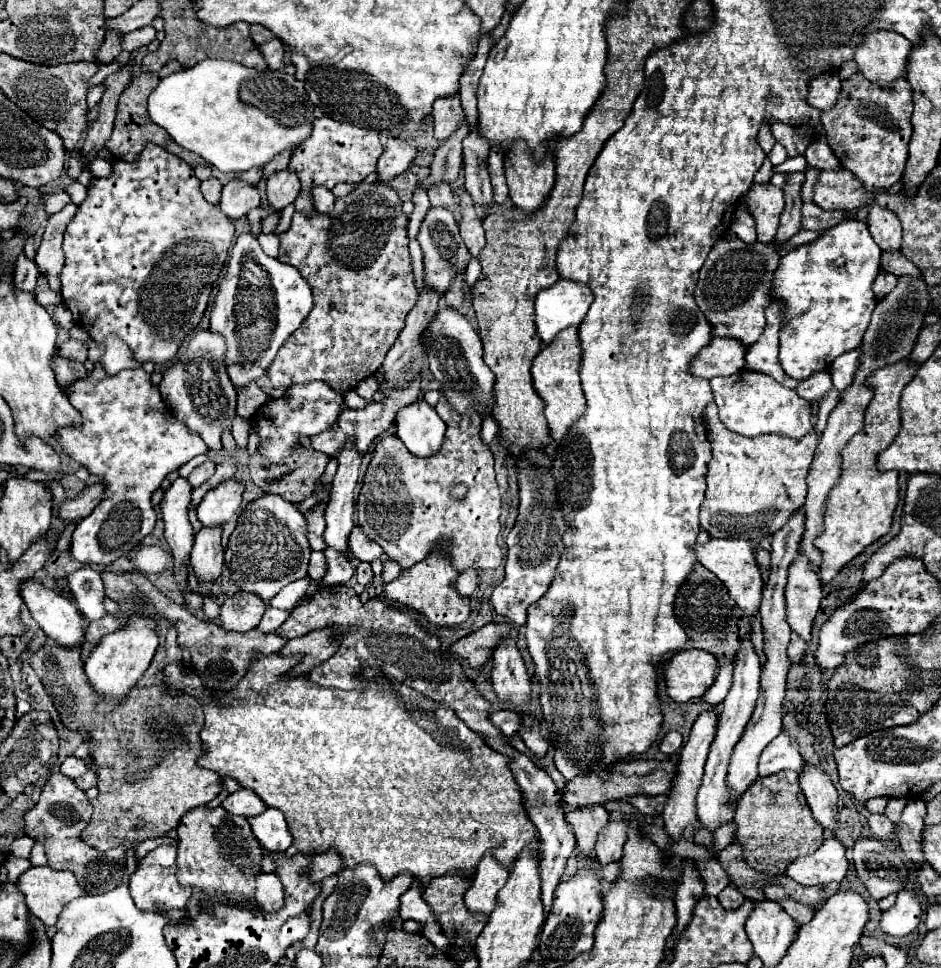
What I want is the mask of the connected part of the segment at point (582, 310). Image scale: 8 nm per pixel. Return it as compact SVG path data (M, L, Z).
M559 280L551 288L541 290L537 294L537 300L535 300L535 326L537 326L537 334L543 342L543 346L551 344L561 330L571 328L571 326L579 326L583 322L583 318L587 316L591 302L593 302L591 290L583 284L577 284L577 282Z

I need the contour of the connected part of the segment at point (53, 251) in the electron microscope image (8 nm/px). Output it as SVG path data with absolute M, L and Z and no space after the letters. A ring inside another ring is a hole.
M70 202L62 211L49 216L47 228L43 234L43 242L41 242L37 256L35 256L35 264L39 266L41 274L47 276L49 288L55 292L60 291L60 273L63 268L63 260L65 260L63 250L61 250L63 232L75 216L76 210L77 206Z

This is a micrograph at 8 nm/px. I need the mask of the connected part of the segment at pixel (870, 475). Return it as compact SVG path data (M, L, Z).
M909 358L889 364L885 368L875 370L867 376L865 386L873 390L873 398L865 408L865 422L861 432L857 432L847 448L843 448L843 464L841 464L841 480L831 490L823 534L815 540L815 546L823 550L823 564L821 564L821 582L831 582L837 572L859 552L863 552L871 542L881 538L891 530L891 520L895 506L899 502L899 486L897 486L897 472L879 472L877 470L877 454L883 452L899 434L901 420L899 420L899 398L901 390L907 384L909 376L917 372L917 364Z

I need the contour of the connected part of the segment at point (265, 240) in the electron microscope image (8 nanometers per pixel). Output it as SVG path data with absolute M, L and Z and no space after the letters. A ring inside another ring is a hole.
M259 234L257 236L257 240L259 240L259 244L261 244L261 248L269 254L269 256L277 256L277 252L279 252L279 236L277 234Z

